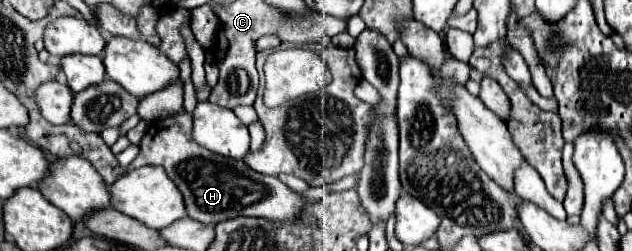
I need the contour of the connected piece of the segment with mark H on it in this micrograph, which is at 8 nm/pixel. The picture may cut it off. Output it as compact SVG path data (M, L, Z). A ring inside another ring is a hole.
M184 110L164 122L156 120L148 124L146 134L140 142L140 154L128 168L132 170L138 166L162 166L168 178L182 192L188 216L202 224L214 226L218 222L238 216L292 220L306 204L300 194L292 192L276 176L262 176L258 172L250 172L244 160L230 160L198 146L192 138L192 116L188 116Z

